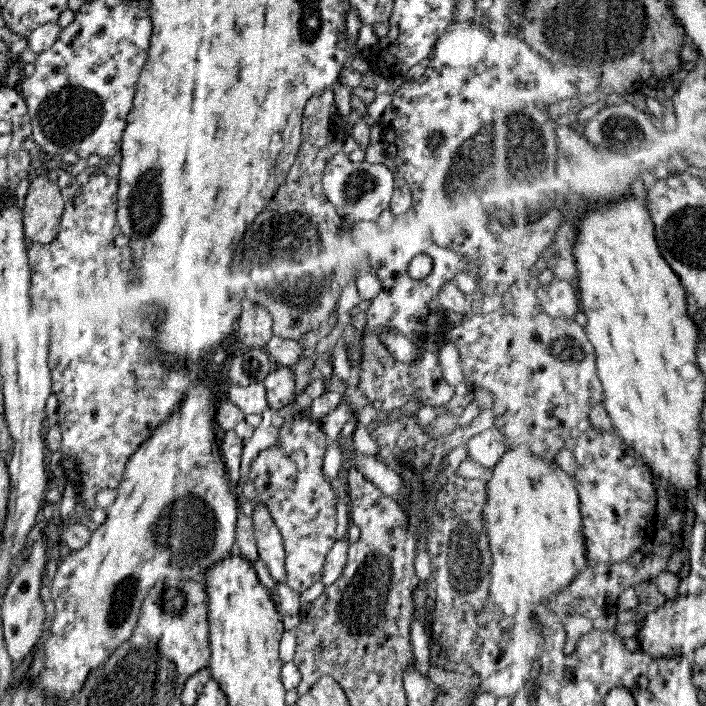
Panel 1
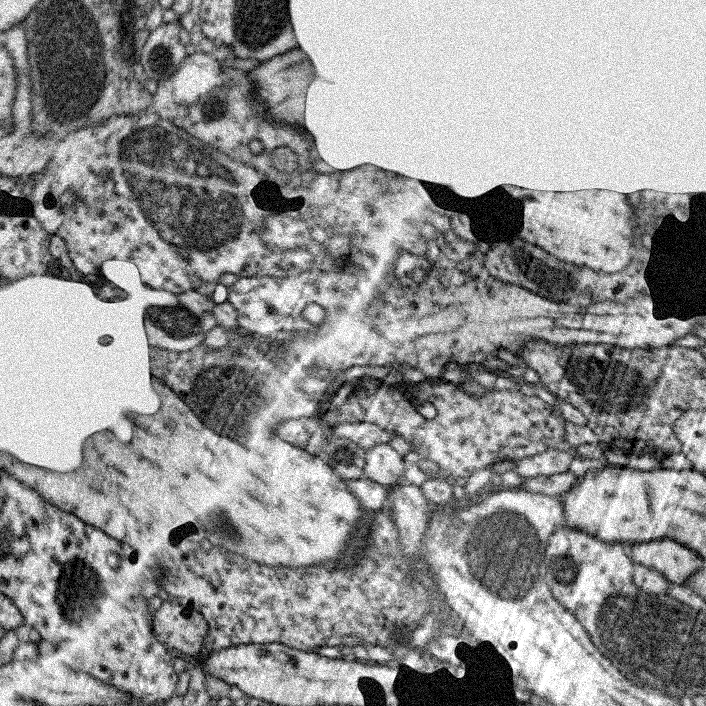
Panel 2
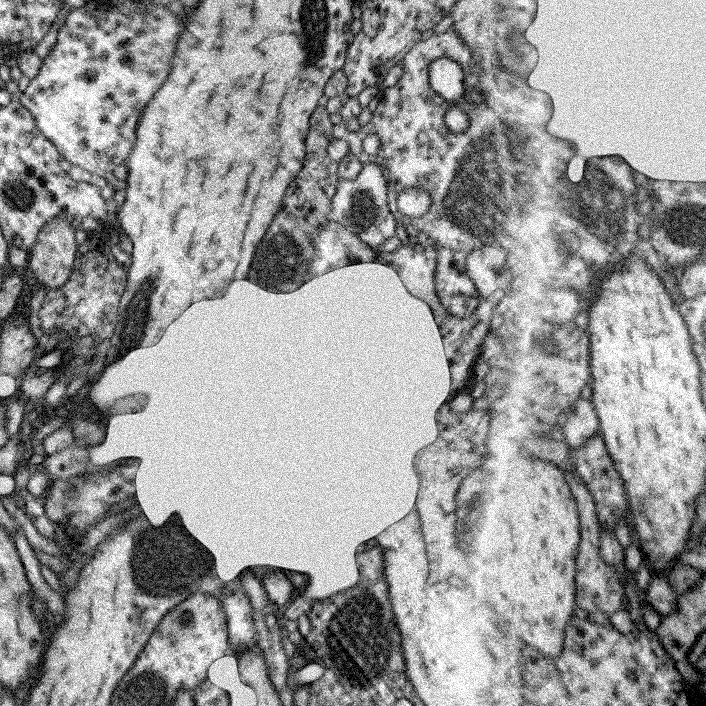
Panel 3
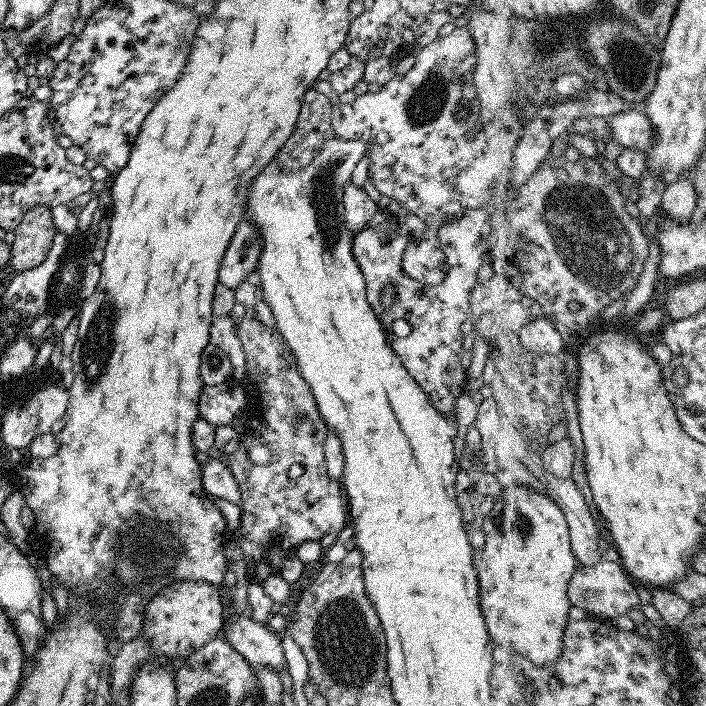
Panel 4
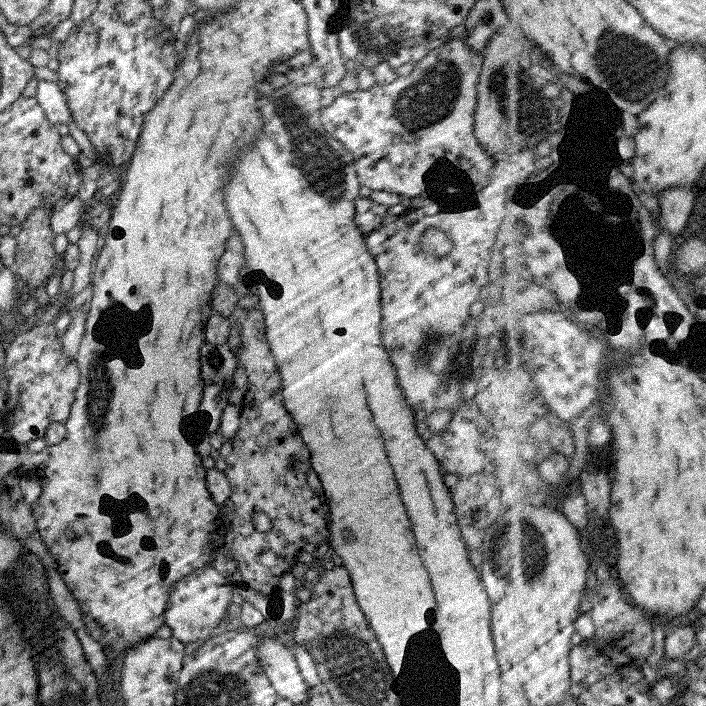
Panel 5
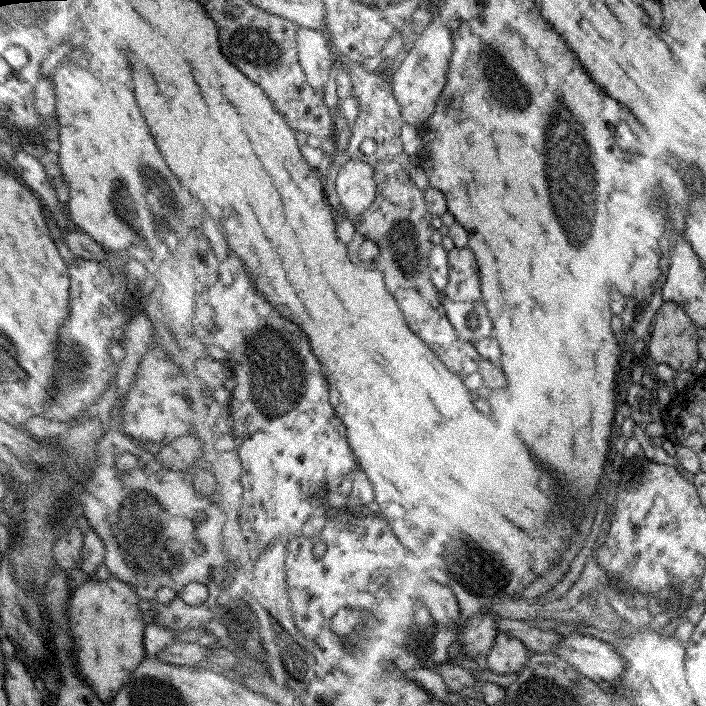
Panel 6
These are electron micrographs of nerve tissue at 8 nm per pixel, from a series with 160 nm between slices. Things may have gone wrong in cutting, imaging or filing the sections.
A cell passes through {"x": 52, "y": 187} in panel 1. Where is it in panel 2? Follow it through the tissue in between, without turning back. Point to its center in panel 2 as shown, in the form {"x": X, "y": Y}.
{"x": 184, "y": 631}

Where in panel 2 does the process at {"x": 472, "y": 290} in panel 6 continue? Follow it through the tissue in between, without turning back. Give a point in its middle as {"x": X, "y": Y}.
{"x": 385, "y": 467}

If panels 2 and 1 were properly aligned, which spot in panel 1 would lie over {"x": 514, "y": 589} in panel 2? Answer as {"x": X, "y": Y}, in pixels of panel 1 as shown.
{"x": 150, "y": 556}

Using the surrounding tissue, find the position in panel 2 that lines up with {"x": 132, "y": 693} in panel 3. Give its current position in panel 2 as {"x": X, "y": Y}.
{"x": 618, "y": 639}

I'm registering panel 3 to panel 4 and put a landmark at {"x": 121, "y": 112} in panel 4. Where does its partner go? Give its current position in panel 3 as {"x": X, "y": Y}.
{"x": 110, "y": 126}

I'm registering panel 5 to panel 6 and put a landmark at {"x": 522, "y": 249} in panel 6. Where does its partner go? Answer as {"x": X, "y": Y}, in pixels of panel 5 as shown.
{"x": 149, "y": 410}

